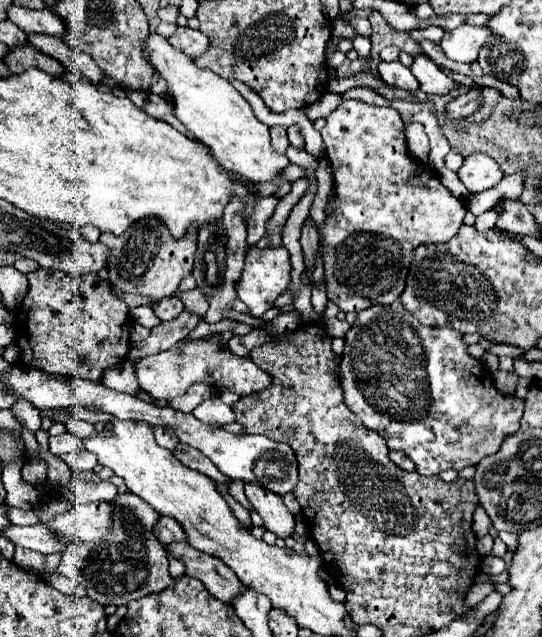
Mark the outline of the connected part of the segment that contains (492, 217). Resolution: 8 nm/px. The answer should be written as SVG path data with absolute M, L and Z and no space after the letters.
M491 209L491 211L483 213L483 215L479 215L479 217L475 219L473 227L479 229L479 231L481 231L481 229L491 229L491 227L495 227L497 217L499 217L499 209Z

